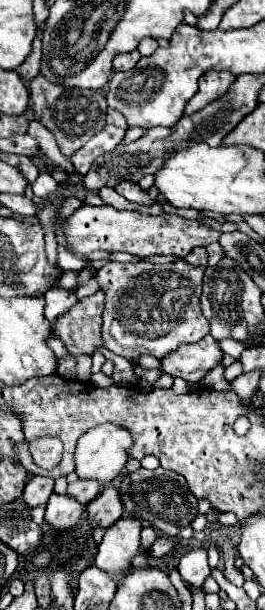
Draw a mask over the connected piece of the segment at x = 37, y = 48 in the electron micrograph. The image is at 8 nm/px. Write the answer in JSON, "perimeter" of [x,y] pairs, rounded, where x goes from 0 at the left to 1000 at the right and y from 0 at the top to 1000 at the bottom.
{"perimeter":[[[147,41],[140,48],[140,57],[132,57],[132,67],[125,67],[125,80],[109,87],[109,93],[87,100],[87,107],[64,113],[72,123],[94,130],[94,133],[117,133],[125,126],[147,123],[147,113],[155,113],[155,61],[162,61],[162,41]]]}

